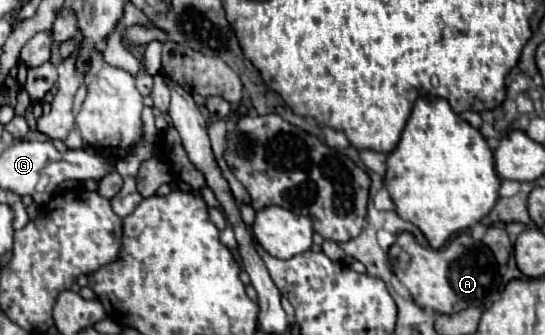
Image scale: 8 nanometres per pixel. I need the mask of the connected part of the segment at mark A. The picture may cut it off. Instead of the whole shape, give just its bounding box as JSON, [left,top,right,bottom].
[387,233,501,315]

